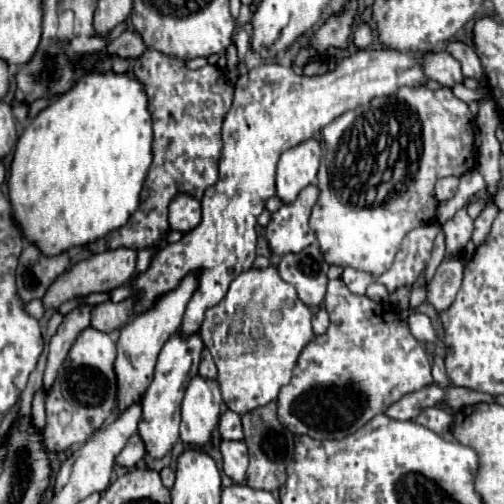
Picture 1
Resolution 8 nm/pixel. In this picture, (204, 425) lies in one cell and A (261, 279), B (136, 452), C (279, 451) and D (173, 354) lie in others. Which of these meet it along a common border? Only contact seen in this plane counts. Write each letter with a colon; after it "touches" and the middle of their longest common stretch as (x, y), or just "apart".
A: touches (220, 392)
B: apart
C: apart
D: touches (180, 406)

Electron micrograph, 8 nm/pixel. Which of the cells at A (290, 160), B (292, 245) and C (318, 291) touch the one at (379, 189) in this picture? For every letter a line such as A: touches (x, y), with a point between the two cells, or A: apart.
A: touches (320, 158)
B: touches (311, 211)
C: touches (322, 253)

